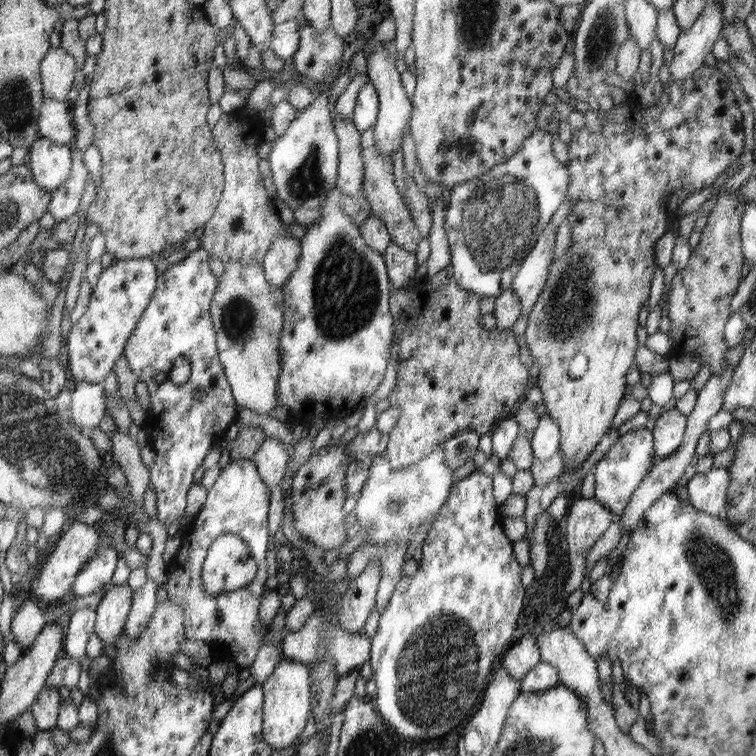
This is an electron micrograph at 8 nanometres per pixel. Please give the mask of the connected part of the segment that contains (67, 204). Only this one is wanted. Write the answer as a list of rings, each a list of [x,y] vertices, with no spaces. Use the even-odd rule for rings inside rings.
[[[77,147],[72,149],[72,170],[64,184],[51,193],[47,211],[52,213],[56,224],[67,220],[77,213],[86,182],[91,173],[84,164],[84,151]]]

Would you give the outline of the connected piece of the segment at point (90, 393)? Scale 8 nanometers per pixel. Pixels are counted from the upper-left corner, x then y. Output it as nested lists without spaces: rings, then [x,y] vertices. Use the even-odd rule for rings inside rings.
[[[78,381],[71,398],[71,417],[82,430],[100,428],[107,412],[103,385]]]

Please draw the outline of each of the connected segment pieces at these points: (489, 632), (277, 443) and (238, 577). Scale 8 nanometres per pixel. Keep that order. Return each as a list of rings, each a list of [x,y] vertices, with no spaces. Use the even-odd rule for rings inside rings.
[[[476,469],[466,478],[462,478],[457,485],[450,488],[450,494],[445,506],[442,506],[438,517],[433,521],[431,529],[422,543],[422,558],[417,566],[417,572],[412,577],[406,577],[404,574],[400,582],[396,585],[392,596],[380,612],[379,624],[376,633],[371,639],[370,664],[372,668],[372,679],[376,683],[377,692],[375,706],[378,713],[386,720],[387,725],[394,730],[394,734],[406,741],[428,741],[436,736],[444,736],[448,732],[452,732],[458,724],[462,724],[462,720],[466,720],[474,706],[480,704],[480,696],[484,691],[486,682],[490,679],[492,666],[496,662],[496,658],[508,648],[512,634],[516,632],[518,626],[518,618],[524,610],[524,586],[520,584],[520,574],[522,574],[522,566],[514,560],[512,554],[512,541],[506,537],[506,533],[502,530],[502,521],[504,517],[500,513],[500,508],[496,506],[496,497],[493,491],[493,478],[483,474]]]
[[[265,437],[264,443],[254,453],[254,462],[265,480],[266,487],[281,487],[290,451],[278,437]]]
[[[223,534],[212,542],[202,565],[202,586],[216,596],[238,591],[257,576],[258,562],[248,543],[235,534]]]

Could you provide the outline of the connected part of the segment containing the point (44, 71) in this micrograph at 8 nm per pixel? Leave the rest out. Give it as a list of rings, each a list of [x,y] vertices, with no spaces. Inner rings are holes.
[[[62,47],[50,49],[41,62],[41,79],[44,82],[44,96],[64,101],[74,84],[76,64],[74,58]]]

